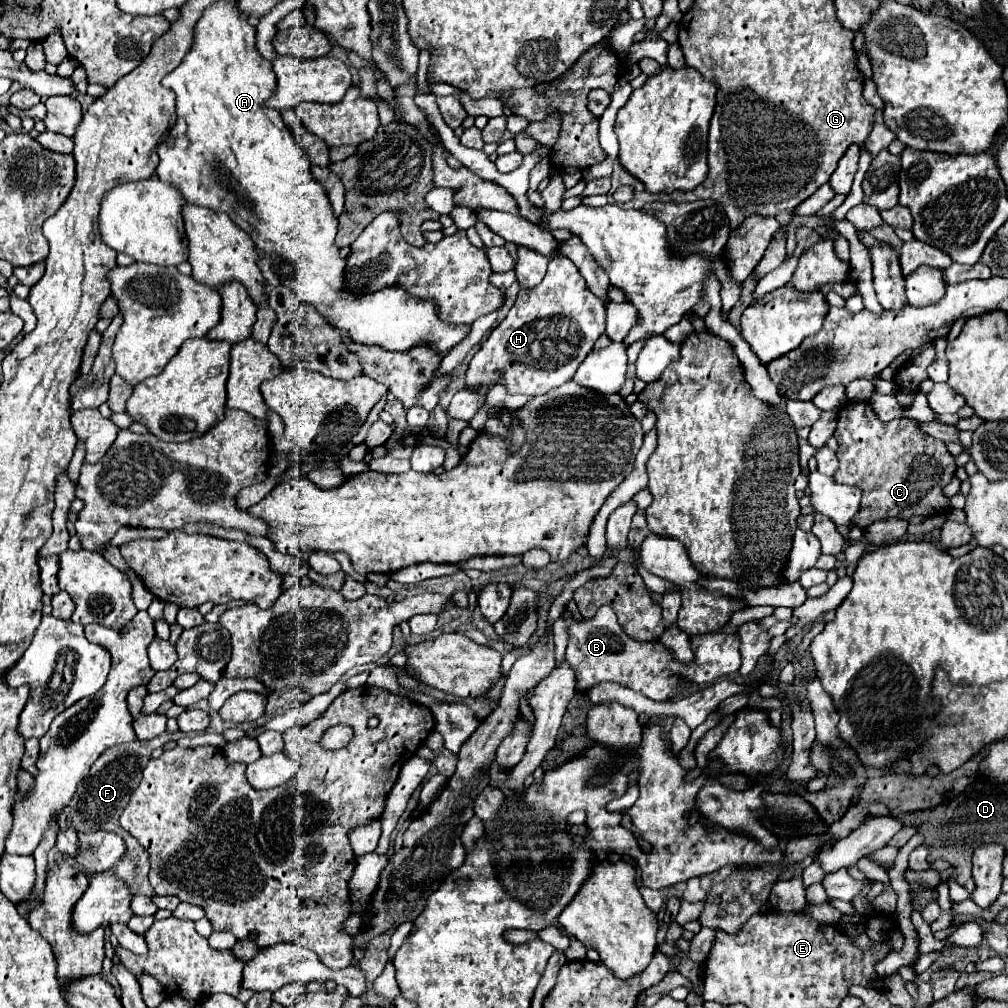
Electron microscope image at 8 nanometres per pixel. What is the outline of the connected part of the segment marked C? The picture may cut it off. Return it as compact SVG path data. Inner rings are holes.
M848 402L838 412L834 436L838 440L836 456L840 460L834 480L862 488L862 504L854 526L866 528L876 520L946 514L950 510L950 498L942 490L954 478L954 456L944 442L920 432L916 420L896 418L882 422L868 402Z

